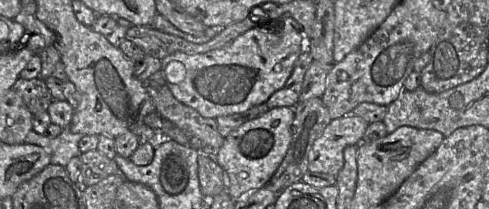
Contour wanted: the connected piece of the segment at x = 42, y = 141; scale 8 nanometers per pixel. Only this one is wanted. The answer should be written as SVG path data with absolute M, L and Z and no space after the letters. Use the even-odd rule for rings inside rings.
M69 127L64 128L57 137L31 130L25 138L25 143L41 146L51 155L51 164L66 167L71 158L80 155L78 144L83 136L81 133L72 133Z

